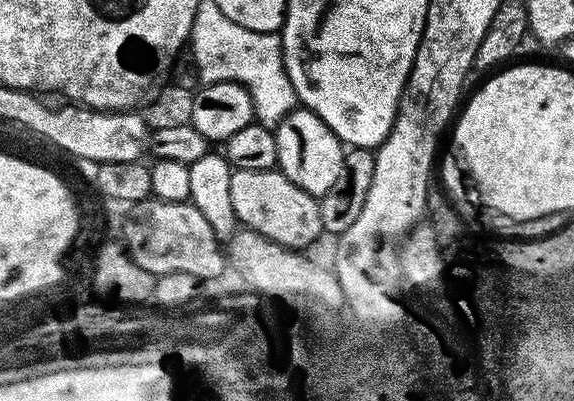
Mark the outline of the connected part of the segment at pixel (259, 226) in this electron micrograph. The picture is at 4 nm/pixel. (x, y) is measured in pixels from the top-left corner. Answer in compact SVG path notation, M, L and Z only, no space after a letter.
M277 167L268 170L233 169L232 179L228 182L228 194L232 198L232 210L236 210L236 218L242 228L250 228L256 234L276 242L291 250L310 250L318 239L324 236L320 222L319 197L308 194L308 190L300 190L292 178L288 178Z

